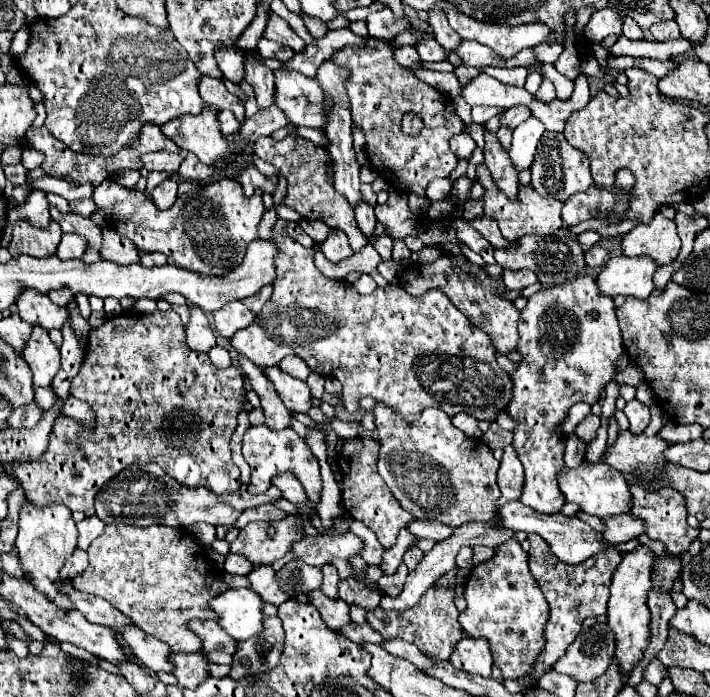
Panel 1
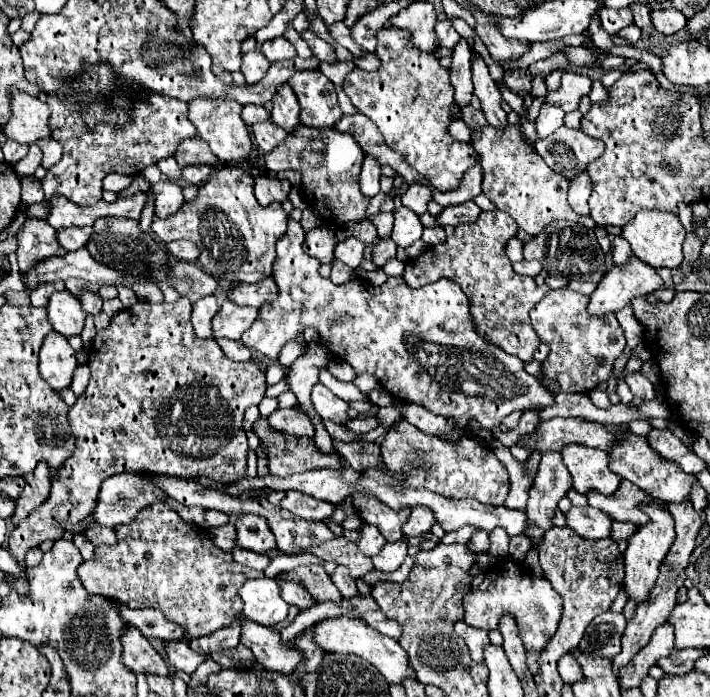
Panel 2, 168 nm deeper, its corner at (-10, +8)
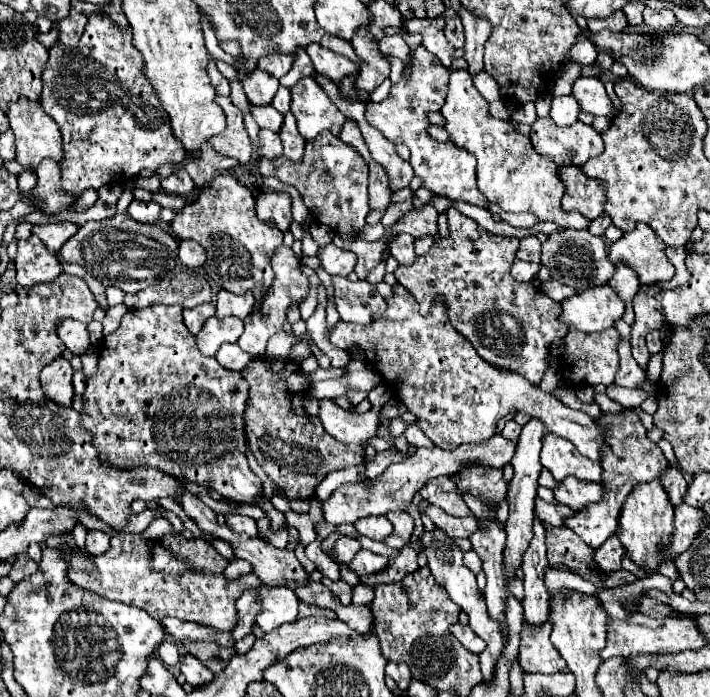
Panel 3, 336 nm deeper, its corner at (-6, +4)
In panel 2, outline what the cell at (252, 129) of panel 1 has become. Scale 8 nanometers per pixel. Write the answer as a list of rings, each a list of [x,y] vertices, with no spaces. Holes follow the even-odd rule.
[[[270,119],[252,125],[252,133],[254,133],[254,139],[256,139],[258,147],[264,153],[272,151],[274,147],[278,147],[286,139],[286,131],[282,131],[282,127],[278,127],[276,123],[272,123]]]

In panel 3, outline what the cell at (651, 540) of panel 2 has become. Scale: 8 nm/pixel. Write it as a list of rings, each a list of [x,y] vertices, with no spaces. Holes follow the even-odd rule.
[[[660,481],[638,485],[634,493],[626,499],[618,519],[618,539],[624,545],[626,555],[648,575],[658,573],[664,561],[662,551],[666,551],[666,543],[670,543],[672,531],[674,531],[674,507],[670,505],[668,495]]]

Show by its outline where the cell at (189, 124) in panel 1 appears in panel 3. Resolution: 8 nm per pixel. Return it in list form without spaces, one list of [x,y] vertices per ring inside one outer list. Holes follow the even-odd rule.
[[[216,95],[216,103],[222,107],[226,115],[226,129],[214,137],[208,139],[214,151],[220,151],[222,155],[228,155],[236,159],[238,163],[248,163],[252,157],[252,143],[244,127],[244,115],[242,111],[230,101],[230,97]]]

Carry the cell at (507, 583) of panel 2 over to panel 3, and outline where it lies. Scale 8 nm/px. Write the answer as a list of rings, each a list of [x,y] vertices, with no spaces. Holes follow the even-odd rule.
[[[548,619],[542,627],[522,625],[520,635],[520,665],[524,673],[556,673],[566,671],[564,659],[558,655],[558,649],[550,643],[552,621]]]

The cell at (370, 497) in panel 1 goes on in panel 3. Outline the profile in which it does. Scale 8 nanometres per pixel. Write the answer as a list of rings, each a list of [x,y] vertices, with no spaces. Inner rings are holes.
[[[370,515],[370,517],[362,517],[354,523],[354,527],[360,531],[360,535],[370,537],[372,541],[384,541],[386,535],[390,535],[390,531],[394,529],[392,523],[382,515]]]

